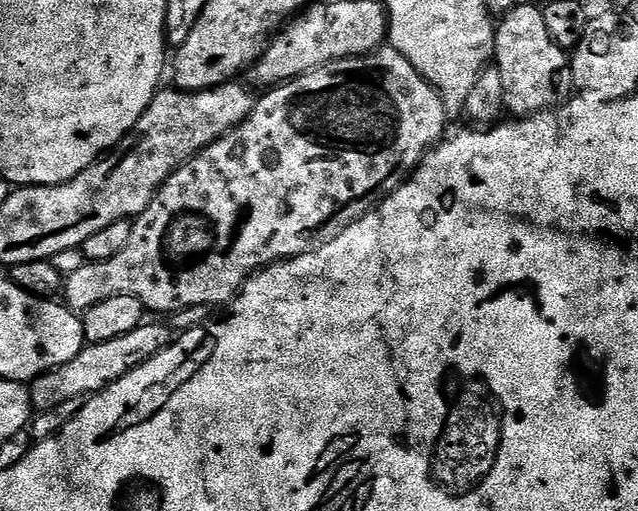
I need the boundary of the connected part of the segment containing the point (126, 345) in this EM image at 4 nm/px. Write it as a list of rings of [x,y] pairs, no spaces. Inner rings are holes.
[[[144,323],[133,331],[129,331],[129,335],[121,335],[118,339],[109,339],[109,343],[84,344],[77,359],[69,359],[69,363],[56,369],[50,369],[36,381],[30,382],[31,404],[36,410],[42,411],[61,407],[61,403],[69,403],[69,399],[86,398],[88,395],[100,393],[113,383],[117,383],[117,379],[129,375],[129,371],[141,367],[141,363],[153,359],[153,355],[165,351],[165,347],[169,347],[172,340],[173,330],[170,324],[150,325],[150,323]]]

